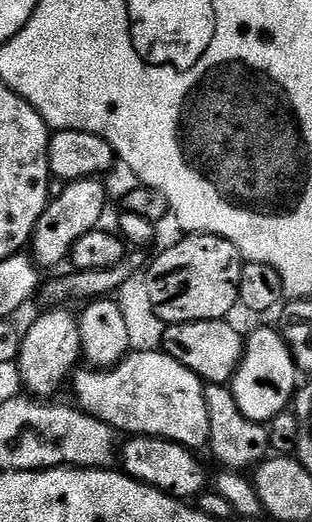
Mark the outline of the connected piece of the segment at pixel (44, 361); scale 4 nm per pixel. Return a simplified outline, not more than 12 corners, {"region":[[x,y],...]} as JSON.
{"region":[[50,306],[25,329],[16,369],[50,398],[83,359],[78,316]]}

